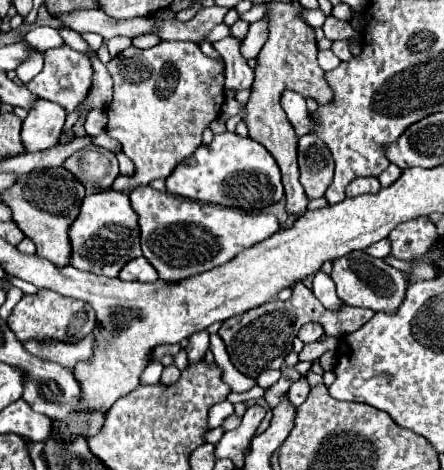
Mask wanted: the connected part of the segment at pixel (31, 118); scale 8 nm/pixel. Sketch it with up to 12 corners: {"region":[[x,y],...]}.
{"region":[[37,100],[23,120],[27,152],[59,142],[65,110]]}

